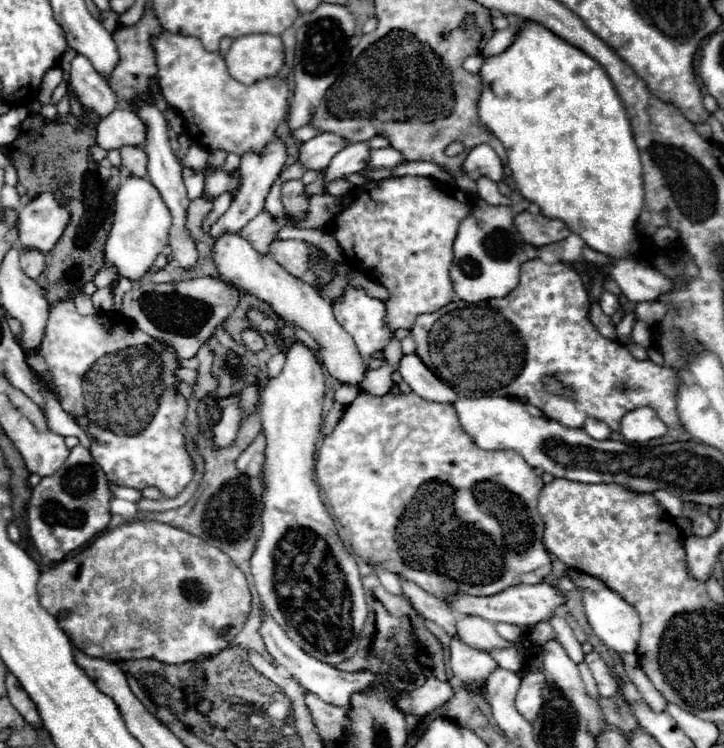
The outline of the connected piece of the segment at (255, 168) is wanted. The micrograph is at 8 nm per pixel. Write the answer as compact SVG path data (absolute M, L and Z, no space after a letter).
M274 138L272 142L268 142L260 152L246 152L246 154L242 154L240 176L244 176L244 184L240 186L240 192L236 194L236 198L230 204L228 212L210 228L210 236L214 240L220 238L220 236L224 236L224 234L238 234L264 208L264 200L266 200L272 184L280 176L286 158L288 158L286 144L282 140L278 140L278 138Z

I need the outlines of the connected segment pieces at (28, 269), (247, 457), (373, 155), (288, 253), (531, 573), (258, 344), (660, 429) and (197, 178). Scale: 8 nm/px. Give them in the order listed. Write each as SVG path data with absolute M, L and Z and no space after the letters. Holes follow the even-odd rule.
M22 248L20 250L20 266L24 272L32 278L38 278L40 272L44 270L44 254L34 248Z
M260 432L254 438L254 442L236 460L236 466L240 468L240 472L244 472L246 476L258 476L264 464L264 450L266 450L266 438L264 438L264 432Z
M388 146L388 148L382 148L382 150L370 150L368 166L370 168L394 168L394 166L406 164L406 162L408 160L398 150Z
M274 240L272 248L274 248L274 260L280 266L284 266L292 276L308 282L310 286L316 286L316 284L312 284L312 272L308 272L308 260L304 260L304 252L308 252L308 242L302 242L302 240Z
M360 392L356 396L356 400L346 408L346 412L344 412L342 420L338 422L338 426L334 428L334 432L324 438L324 442L318 450L318 456L316 456L316 476L318 476L320 490L324 492L324 496L328 498L328 502L334 510L334 516L350 532L352 552L358 558L362 558L364 562L378 566L382 570L394 572L394 574L402 576L404 580L418 584L420 588L424 588L426 592L434 594L436 598L444 600L444 602L448 602L448 598L454 594L494 596L514 584L538 584L552 572L552 560L550 560L550 554L542 542L544 522L542 522L538 508L536 508L538 494L544 488L542 478L534 472L532 466L526 464L526 460L518 452L512 452L512 450L490 452L490 450L478 448L474 444L474 440L462 430L462 426L458 422L458 414L456 414L454 406L450 406L450 404L430 402L430 400L416 396L414 392L400 394L400 396L394 396L394 394L372 396L372 394ZM406 496L414 496L408 502L408 508L406 508Z
M246 328L242 332L242 342L246 344L246 348L250 348L254 352L258 352L258 350L264 348L264 338L256 330L252 330L252 328Z
M642 406L642 408L636 408L634 412L628 412L622 420L622 428L620 428L620 434L632 442L632 444L644 444L652 438L660 438L668 432L666 424L658 418L656 410L654 408L648 408L648 406Z
M186 168L184 172L184 184L186 184L186 190L188 190L188 198L196 198L202 194L204 190L204 172L192 172L190 168Z

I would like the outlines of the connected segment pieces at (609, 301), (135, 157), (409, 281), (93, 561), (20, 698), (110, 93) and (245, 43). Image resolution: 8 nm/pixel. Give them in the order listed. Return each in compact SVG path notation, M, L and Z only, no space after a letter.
M602 292L602 296L600 296L600 306L602 306L604 314L612 316L612 314L620 308L620 300L618 300L618 296L614 296L614 294L610 294L610 292Z
M124 146L120 148L120 154L122 154L122 164L124 168L132 174L132 176L146 176L146 164L148 164L148 158L146 158L146 152L144 148L140 146Z
M402 176L402 178L386 178L382 182L368 182L358 186L352 192L352 204L336 216L334 236L340 242L346 262L350 268L380 280L380 284L388 290L388 298L384 300L386 314L384 322L390 332L396 328L412 328L416 316L424 312L436 312L442 306L450 304L456 294L452 290L452 280L448 270L452 266L452 244L456 238L456 228L468 212L472 212L472 204L466 194L458 190L458 200L448 196L446 188L432 178L424 176Z
M148 520L104 532L78 556L50 566L40 576L38 594L40 604L58 620L76 648L114 662L156 658L166 664L184 664L214 656L242 630L252 604L244 572L220 548L180 528Z
M6 674L6 690L8 690L8 698L12 702L12 706L32 724L32 726L40 726L40 714L38 708L34 706L34 702L30 700L30 696L26 694L26 690L20 686L20 682L16 680L14 674Z
M76 56L72 60L72 70L70 70L70 84L82 102L84 108L90 108L96 112L100 118L108 116L120 102L114 90L108 86L108 82L92 68L90 60L86 56Z
M248 34L232 42L226 58L228 72L242 84L272 78L284 66L284 46L274 34Z

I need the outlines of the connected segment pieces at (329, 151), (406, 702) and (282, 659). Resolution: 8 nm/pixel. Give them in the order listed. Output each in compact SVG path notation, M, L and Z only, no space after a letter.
M324 132L300 146L300 162L308 170L324 170L330 164L332 156L342 148L346 148L348 144L350 142L346 138Z
M428 678L426 684L422 688L416 688L414 692L392 692L400 704L400 708L404 708L404 712L412 714L412 716L426 716L432 710L444 706L452 696L454 690L450 686L450 682L442 682L438 678Z
M266 612L262 614L262 628L260 628L260 634L262 634L264 642L266 642L268 652L274 656L276 664L278 664L282 670L286 670L290 676L294 676L308 692L316 694L318 698L322 698L322 700L328 702L328 704L348 708L348 700L350 700L352 692L370 688L376 680L380 680L380 678L378 678L376 674L372 674L372 672L354 672L354 674L348 674L348 672L336 670L334 666L330 666L330 664L326 664L326 662L320 662L320 660L312 658L312 656L306 654L302 648L298 648L298 646L286 636L286 632L284 632Z

